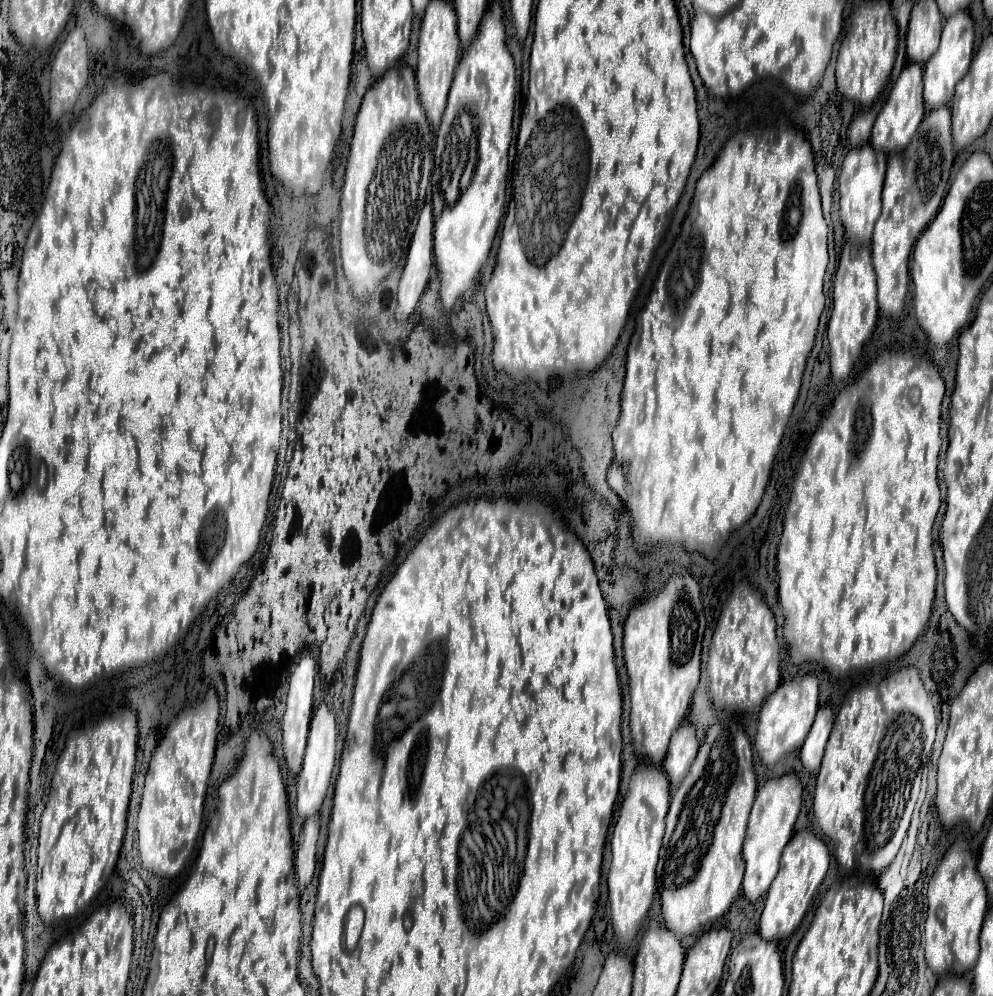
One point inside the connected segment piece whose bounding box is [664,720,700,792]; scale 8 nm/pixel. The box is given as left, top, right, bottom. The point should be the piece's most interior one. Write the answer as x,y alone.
683,747

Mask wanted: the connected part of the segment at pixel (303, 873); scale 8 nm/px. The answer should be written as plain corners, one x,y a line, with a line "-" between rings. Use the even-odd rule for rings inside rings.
312,816
306,820
302,832
300,832
300,840
298,840
298,848
296,848
296,878
298,878
298,886
306,888
316,872
316,842
318,842
318,832
320,832
320,820
318,816

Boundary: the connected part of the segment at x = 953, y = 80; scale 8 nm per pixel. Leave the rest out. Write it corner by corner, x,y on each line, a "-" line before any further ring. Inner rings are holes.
958,12
946,20
942,30
942,40
936,54
924,64
924,104
926,110
936,110
940,106
948,106
954,96
956,84
966,76
970,62
974,56
974,28
968,12

